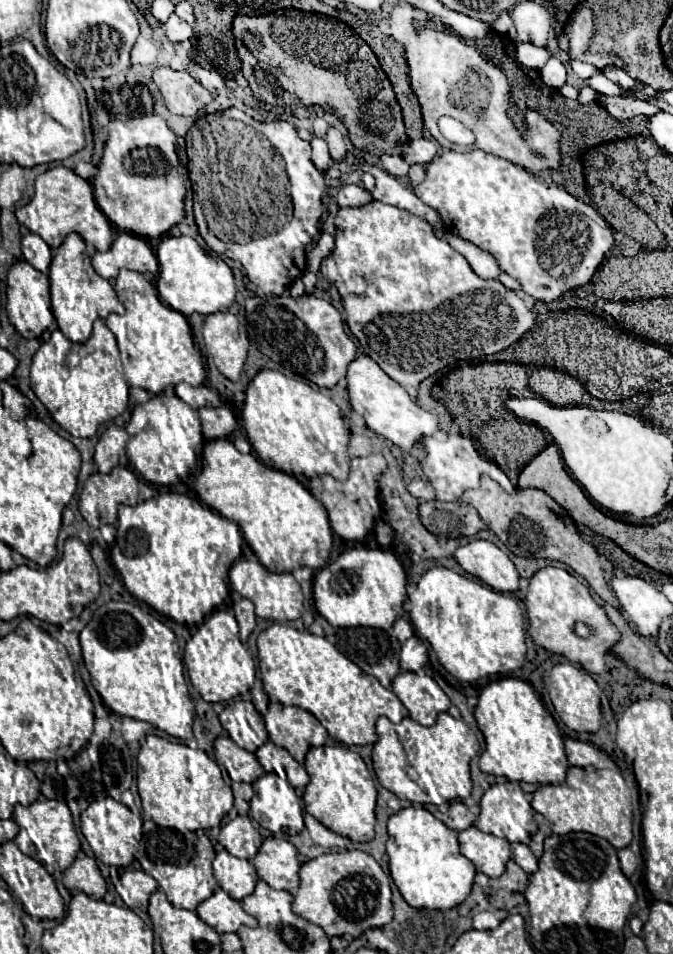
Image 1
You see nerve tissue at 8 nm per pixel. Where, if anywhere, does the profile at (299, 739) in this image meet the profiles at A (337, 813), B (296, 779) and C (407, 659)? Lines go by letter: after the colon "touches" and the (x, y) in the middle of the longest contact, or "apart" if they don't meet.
A: touches (309, 750)
B: touches (296, 759)
C: apart

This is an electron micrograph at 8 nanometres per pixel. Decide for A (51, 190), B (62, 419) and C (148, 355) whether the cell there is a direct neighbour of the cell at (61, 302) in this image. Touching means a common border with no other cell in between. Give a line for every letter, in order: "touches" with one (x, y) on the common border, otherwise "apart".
A: touches (70, 233)
B: touches (86, 339)
C: touches (119, 301)

